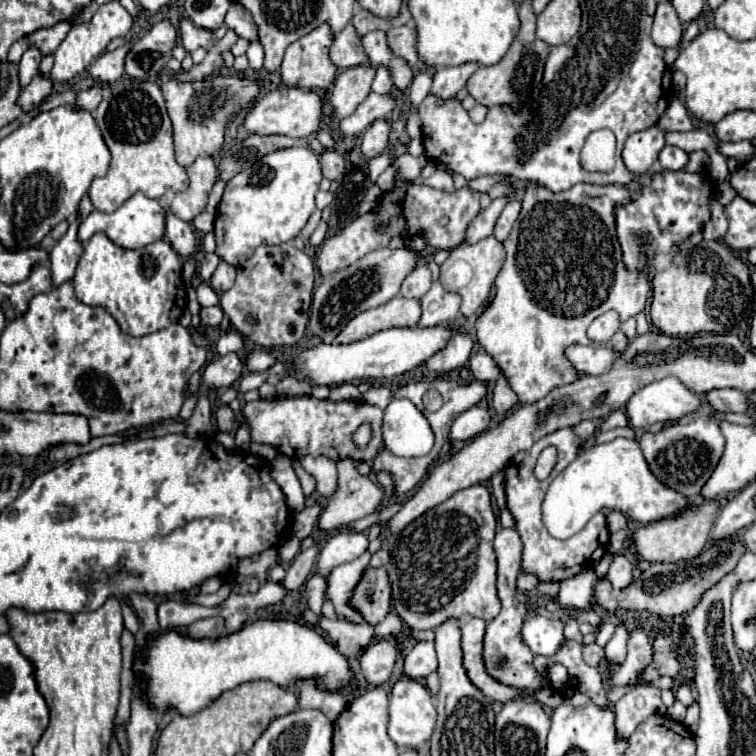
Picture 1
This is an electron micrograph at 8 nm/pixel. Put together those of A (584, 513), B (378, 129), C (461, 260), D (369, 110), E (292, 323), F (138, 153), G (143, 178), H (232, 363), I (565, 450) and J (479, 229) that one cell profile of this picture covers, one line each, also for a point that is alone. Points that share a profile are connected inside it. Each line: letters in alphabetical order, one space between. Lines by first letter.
A
B
C
D
E
F G
H
I
J

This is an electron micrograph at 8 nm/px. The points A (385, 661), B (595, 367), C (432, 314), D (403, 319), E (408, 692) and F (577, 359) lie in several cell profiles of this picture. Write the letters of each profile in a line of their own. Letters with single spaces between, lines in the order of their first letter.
A
B F
C
D
E

